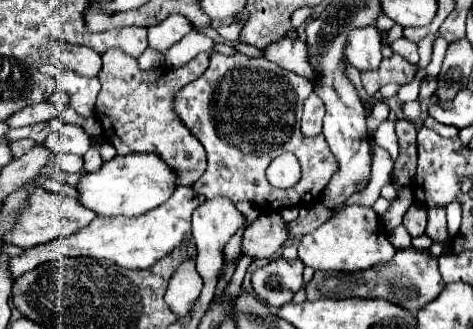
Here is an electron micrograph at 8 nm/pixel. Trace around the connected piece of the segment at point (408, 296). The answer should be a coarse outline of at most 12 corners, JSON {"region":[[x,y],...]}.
{"region":[[430,250],[362,272],[314,272],[306,300],[386,298],[418,312],[444,290]]}

